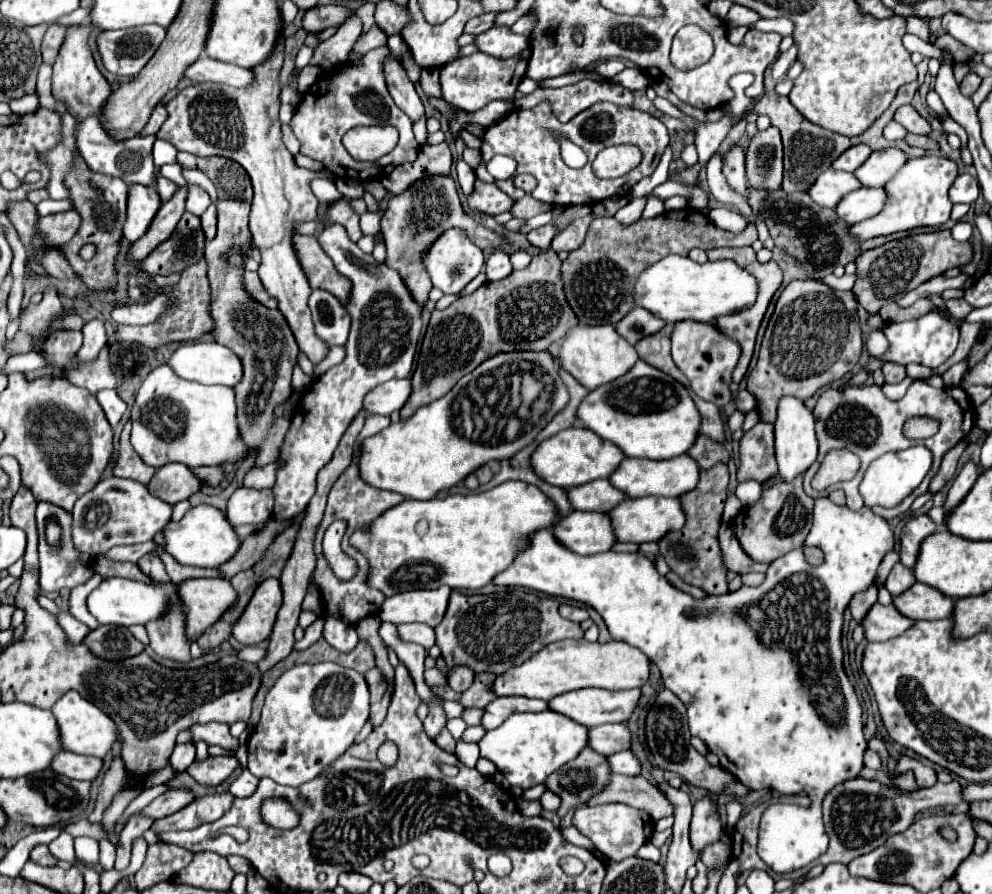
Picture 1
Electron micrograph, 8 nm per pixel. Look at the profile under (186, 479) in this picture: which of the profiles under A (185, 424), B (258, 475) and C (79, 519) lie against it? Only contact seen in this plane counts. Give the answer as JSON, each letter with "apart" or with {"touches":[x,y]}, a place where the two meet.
{"A":{"touches":[176,462]},"B":"apart","C":{"touches":[158,497]}}

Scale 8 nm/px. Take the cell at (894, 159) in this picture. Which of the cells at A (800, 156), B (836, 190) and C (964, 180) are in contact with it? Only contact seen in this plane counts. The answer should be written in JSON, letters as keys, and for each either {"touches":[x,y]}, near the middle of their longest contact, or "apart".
{"A":{"touches":[893,146]},"B":{"touches":[858,179]},"C":"apart"}

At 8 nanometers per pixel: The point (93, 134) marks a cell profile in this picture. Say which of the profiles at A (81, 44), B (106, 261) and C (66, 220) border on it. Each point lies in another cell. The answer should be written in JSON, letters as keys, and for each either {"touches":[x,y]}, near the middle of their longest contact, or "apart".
{"A":{"touches":[91,116]},"B":{"touches":[102,174]},"C":"apart"}

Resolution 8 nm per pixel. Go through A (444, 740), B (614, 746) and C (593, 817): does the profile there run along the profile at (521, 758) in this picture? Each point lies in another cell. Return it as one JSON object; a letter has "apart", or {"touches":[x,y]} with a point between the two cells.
{"A":"apart","B":{"touches":[588,737]},"C":"apart"}

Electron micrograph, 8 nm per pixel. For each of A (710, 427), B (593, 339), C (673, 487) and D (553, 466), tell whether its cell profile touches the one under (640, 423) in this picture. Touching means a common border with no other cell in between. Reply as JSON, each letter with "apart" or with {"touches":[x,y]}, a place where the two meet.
{"A":{"touches":[698,411]},"B":{"touches":[616,379]},"C":{"touches":[657,459]},"D":{"touches":[605,439]}}

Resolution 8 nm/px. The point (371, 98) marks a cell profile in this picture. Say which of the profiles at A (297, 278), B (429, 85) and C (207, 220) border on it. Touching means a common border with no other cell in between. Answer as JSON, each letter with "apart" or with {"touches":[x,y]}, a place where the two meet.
{"A":{"touches":[331,171]},"B":"apart","C":"apart"}

